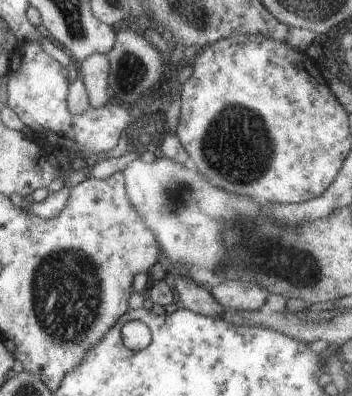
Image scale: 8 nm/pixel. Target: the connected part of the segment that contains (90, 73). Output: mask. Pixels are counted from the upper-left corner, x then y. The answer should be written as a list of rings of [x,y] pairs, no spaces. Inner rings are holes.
[[[91,54],[81,60],[78,68],[89,96],[90,108],[102,108],[113,99],[109,90],[111,64],[105,54]]]

